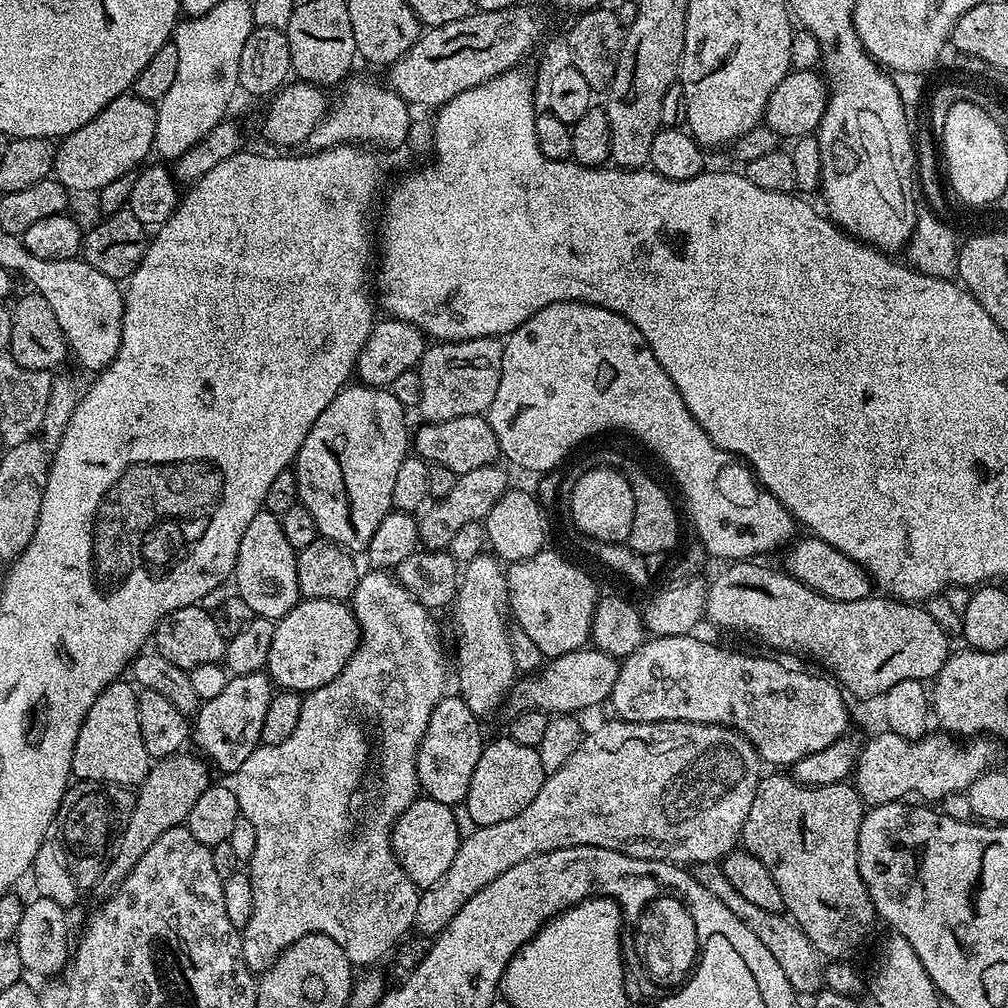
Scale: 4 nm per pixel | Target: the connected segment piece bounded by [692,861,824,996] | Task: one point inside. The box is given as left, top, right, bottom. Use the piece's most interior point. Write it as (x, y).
(780, 935)

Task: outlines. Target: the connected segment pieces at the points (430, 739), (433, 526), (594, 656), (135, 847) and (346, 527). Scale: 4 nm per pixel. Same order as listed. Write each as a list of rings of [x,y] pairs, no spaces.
[[[458,694],[445,695],[435,707],[416,756],[420,787],[429,799],[453,806],[467,799],[470,779],[486,743],[480,724]]]
[[[499,463],[478,466],[478,470],[470,470],[466,474],[456,477],[454,490],[448,496],[439,497],[435,502],[429,503],[419,513],[420,542],[428,550],[446,550],[450,542],[454,542],[454,534],[466,526],[471,520],[483,521],[488,511],[502,498],[504,492],[509,491],[508,476],[500,469]]]
[[[585,646],[570,654],[551,657],[539,672],[517,679],[511,693],[511,711],[547,712],[549,714],[584,714],[587,708],[611,697],[614,682],[618,682],[621,661],[595,646]]]
[[[184,750],[177,755],[157,759],[149,767],[146,778],[138,785],[134,810],[130,814],[130,822],[126,822],[126,830],[116,843],[116,853],[110,858],[102,878],[94,885],[94,892],[100,898],[115,892],[126,874],[130,874],[130,870],[138,866],[138,858],[142,858],[142,854],[146,854],[146,850],[150,850],[150,846],[154,846],[154,842],[158,842],[158,838],[166,834],[166,830],[179,828],[187,821],[194,802],[202,798],[210,783],[209,761],[203,755],[195,755],[191,756],[188,750]]]
[[[359,382],[349,383],[318,414],[318,422],[306,434],[306,442],[298,450],[294,461],[294,471],[298,482],[300,503],[310,510],[314,522],[318,522],[321,537],[333,540],[338,546],[347,548],[353,554],[367,549],[374,538],[382,518],[393,511],[394,481],[398,475],[398,466],[410,454],[410,428],[404,421],[406,410],[398,398],[388,388],[372,388]]]

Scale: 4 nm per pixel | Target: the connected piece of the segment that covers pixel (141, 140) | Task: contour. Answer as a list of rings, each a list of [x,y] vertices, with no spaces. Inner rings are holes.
[[[131,94],[114,98],[114,102],[90,118],[86,126],[59,141],[52,167],[54,178],[62,182],[69,193],[96,194],[100,189],[110,186],[114,178],[122,178],[127,172],[136,172],[149,159],[147,156],[152,156],[154,152],[156,111],[157,105],[153,101]]]

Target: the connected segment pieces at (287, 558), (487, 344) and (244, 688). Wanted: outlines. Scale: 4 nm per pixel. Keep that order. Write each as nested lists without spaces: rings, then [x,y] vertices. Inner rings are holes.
[[[261,510],[254,514],[246,534],[242,534],[242,546],[238,546],[234,588],[239,596],[250,606],[253,616],[265,616],[268,620],[279,620],[285,616],[302,597],[298,586],[296,569],[297,549],[286,542],[280,517],[272,512]]]
[[[495,336],[473,340],[432,342],[425,347],[418,365],[422,378],[422,398],[418,405],[420,420],[429,424],[450,422],[450,418],[466,418],[487,413],[498,382],[502,379],[504,340]]]
[[[263,672],[232,676],[217,697],[205,701],[194,718],[192,738],[197,748],[212,764],[228,774],[236,773],[253,750],[258,748],[263,719],[274,695],[271,677]]]

